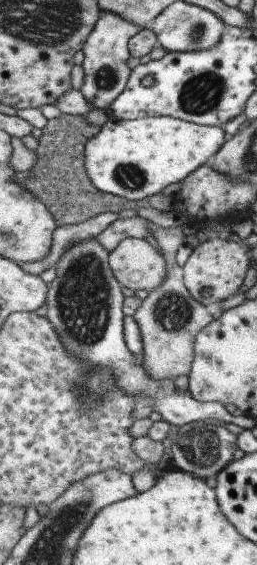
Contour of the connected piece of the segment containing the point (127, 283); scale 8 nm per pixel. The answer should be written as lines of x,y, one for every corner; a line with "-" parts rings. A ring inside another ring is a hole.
125,239
111,251
111,269
117,281
131,291
147,291
149,295
159,289
169,273
171,263
161,249
155,249
147,239

